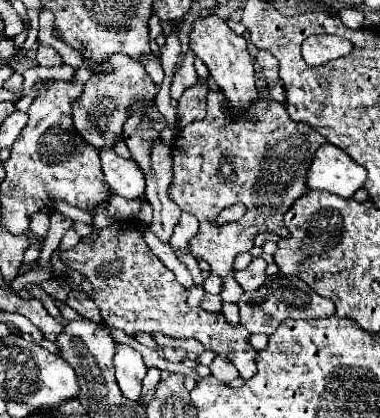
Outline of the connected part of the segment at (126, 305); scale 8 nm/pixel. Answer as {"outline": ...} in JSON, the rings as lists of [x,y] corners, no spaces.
{"outline":[[[114,223],[102,229],[94,243],[78,243],[76,247],[62,249],[60,259],[68,271],[78,271],[92,283],[90,297],[100,309],[102,323],[106,327],[120,329],[134,337],[136,333],[148,335],[148,325],[158,325],[156,333],[172,339],[198,339],[206,349],[224,355],[232,361],[244,380],[256,374],[256,351],[248,343],[250,333],[242,325],[230,327],[222,313],[214,315],[200,307],[190,307],[186,303],[188,291],[176,281],[174,273],[164,267],[164,263],[142,239],[140,223]]]}

